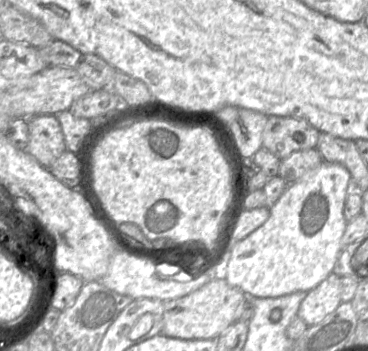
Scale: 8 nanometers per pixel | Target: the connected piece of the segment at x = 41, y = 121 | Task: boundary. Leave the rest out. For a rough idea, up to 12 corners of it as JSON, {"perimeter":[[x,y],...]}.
{"perimeter":[[56,115],[29,121],[26,151],[43,167],[67,150]]}

